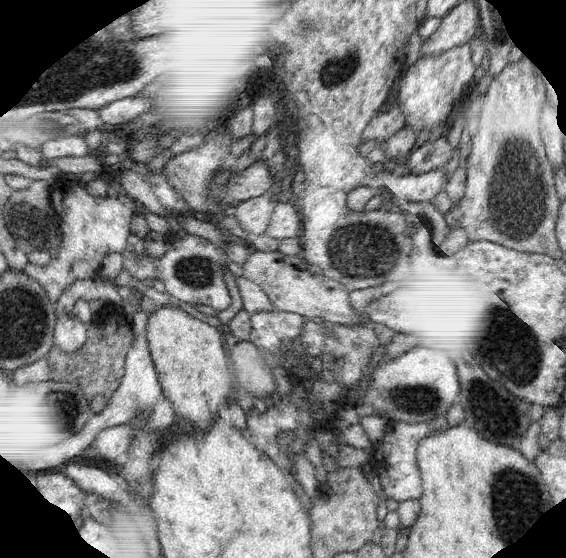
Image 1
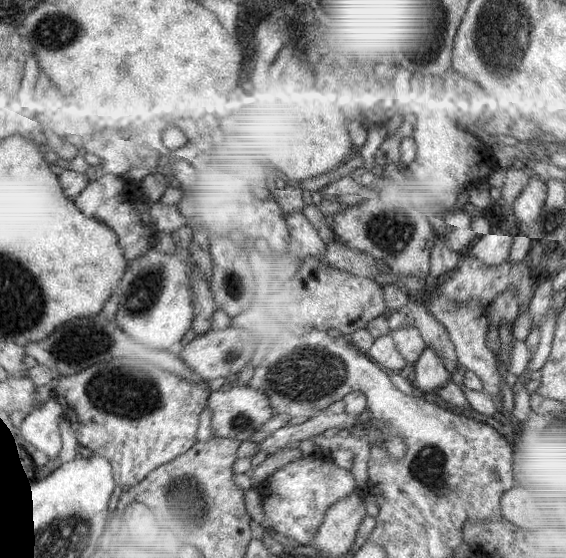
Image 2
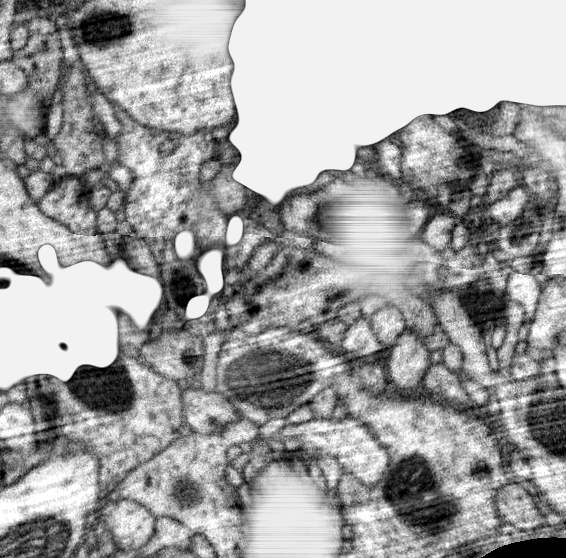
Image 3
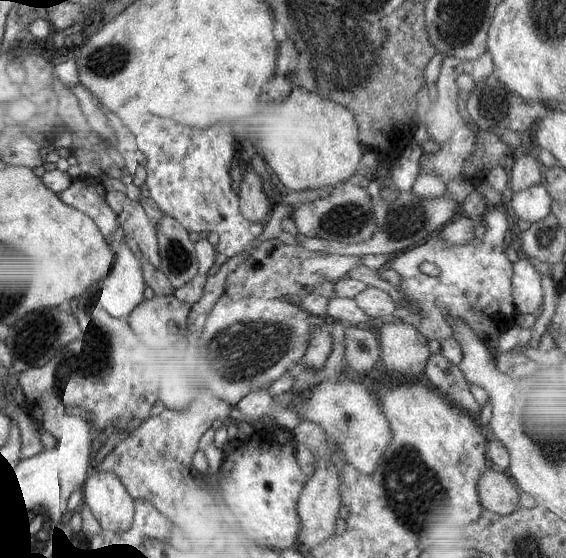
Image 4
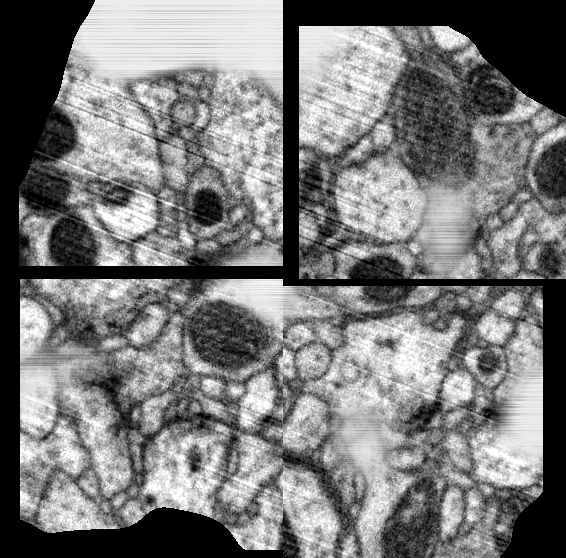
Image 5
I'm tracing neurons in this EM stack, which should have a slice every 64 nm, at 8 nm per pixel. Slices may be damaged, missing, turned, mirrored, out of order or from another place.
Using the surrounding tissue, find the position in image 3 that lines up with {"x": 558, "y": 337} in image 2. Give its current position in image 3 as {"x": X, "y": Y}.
{"x": 543, "y": 302}

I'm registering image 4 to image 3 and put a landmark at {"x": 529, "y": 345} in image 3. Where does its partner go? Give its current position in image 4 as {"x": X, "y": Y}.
{"x": 539, "y": 354}

